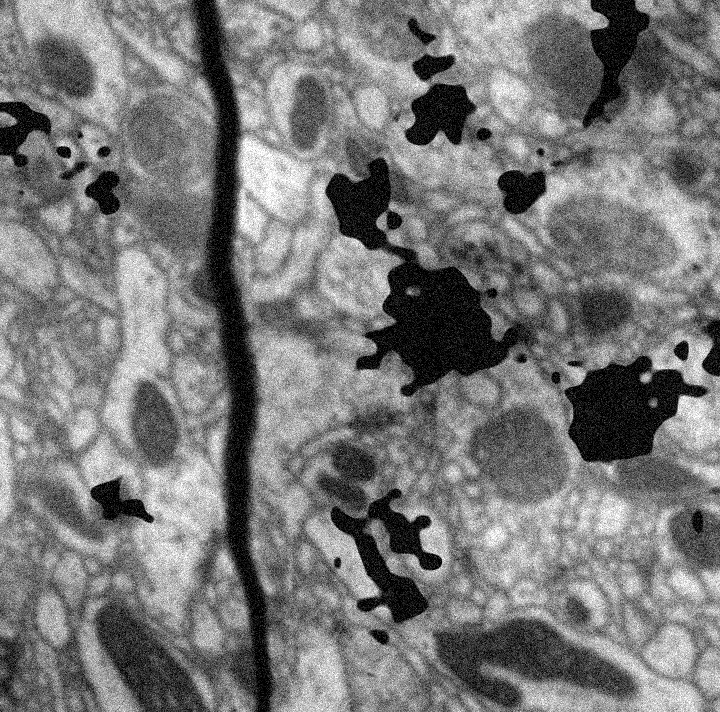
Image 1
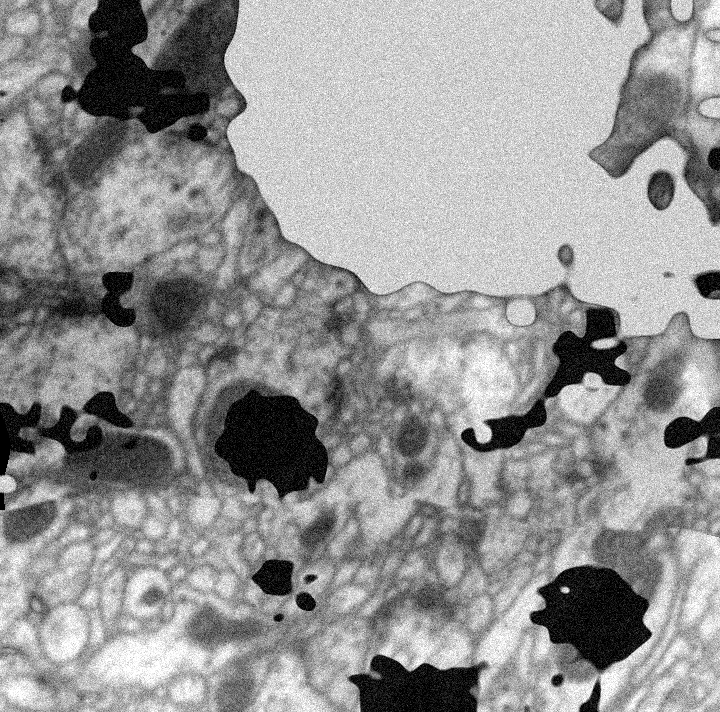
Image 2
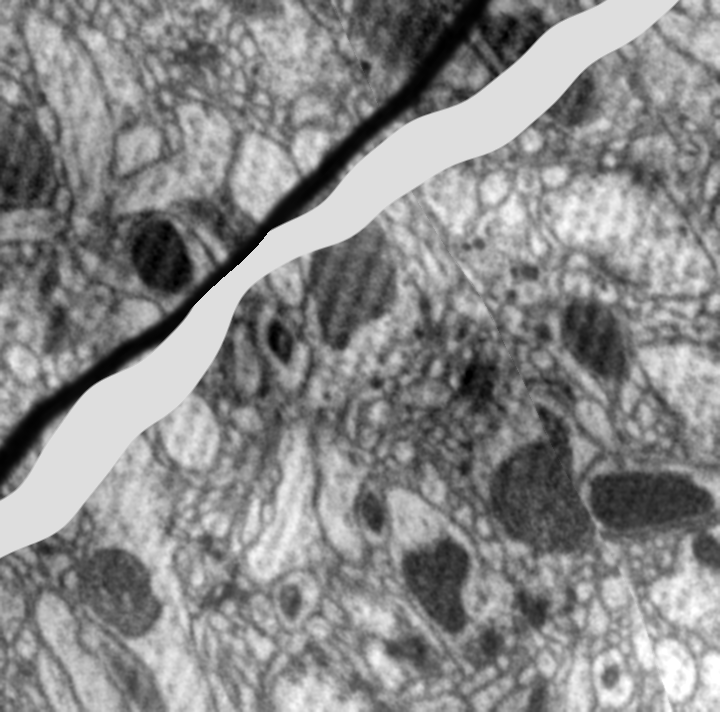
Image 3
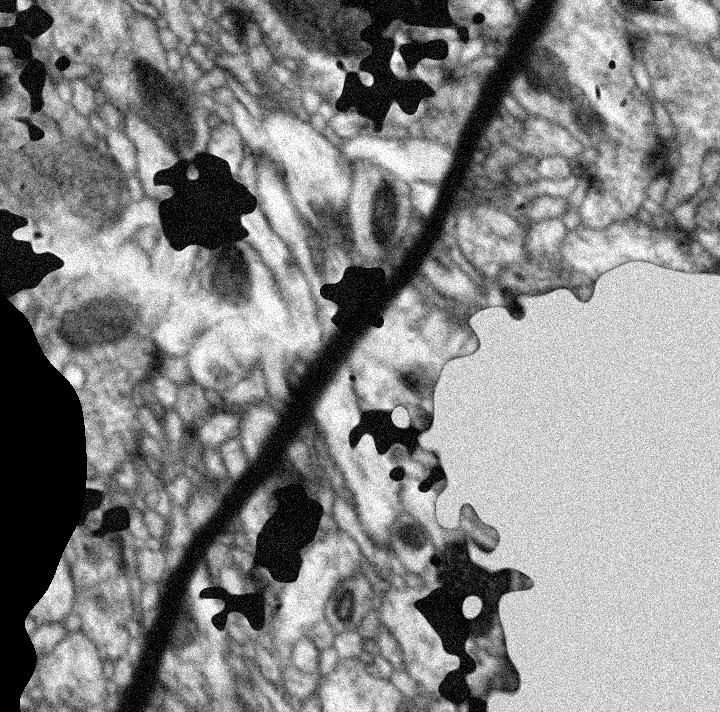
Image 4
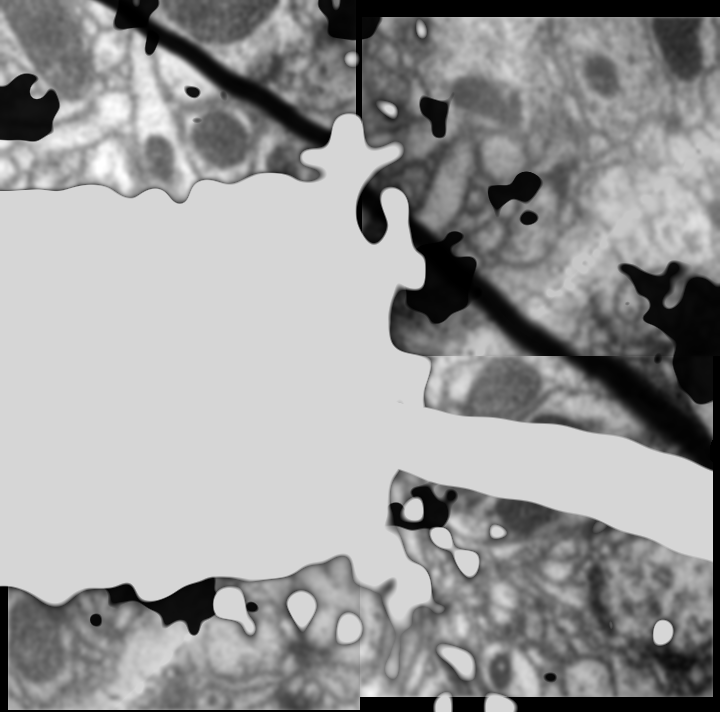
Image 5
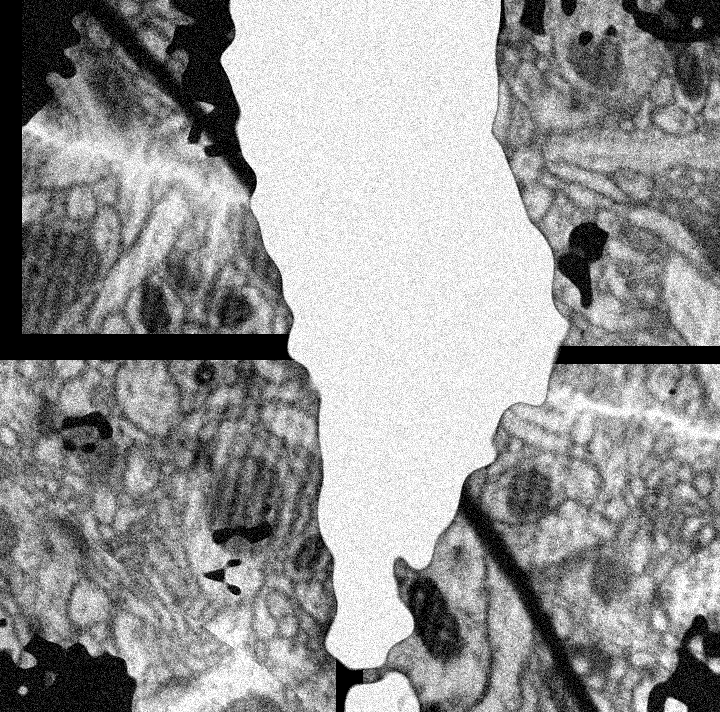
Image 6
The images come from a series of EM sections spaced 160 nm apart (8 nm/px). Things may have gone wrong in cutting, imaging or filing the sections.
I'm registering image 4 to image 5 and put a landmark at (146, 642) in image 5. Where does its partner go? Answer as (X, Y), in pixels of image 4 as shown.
(268, 632)

